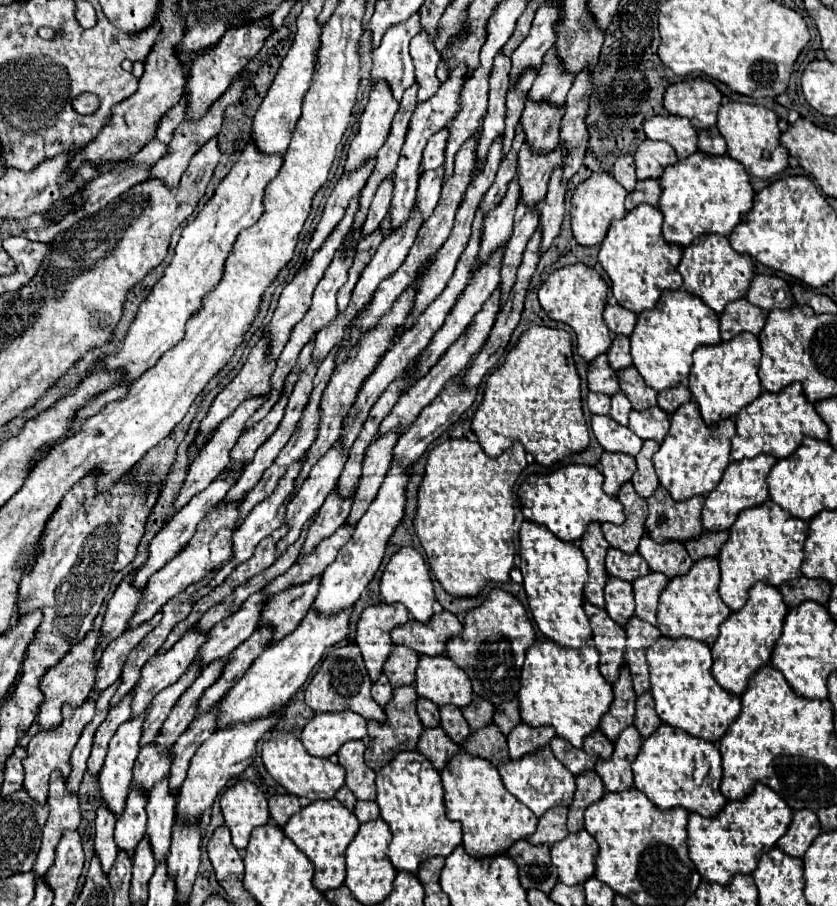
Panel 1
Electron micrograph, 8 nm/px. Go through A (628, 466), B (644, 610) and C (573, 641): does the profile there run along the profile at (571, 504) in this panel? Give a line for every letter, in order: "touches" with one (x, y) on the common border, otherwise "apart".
A: touches (603, 487)
B: apart
C: touches (551, 531)

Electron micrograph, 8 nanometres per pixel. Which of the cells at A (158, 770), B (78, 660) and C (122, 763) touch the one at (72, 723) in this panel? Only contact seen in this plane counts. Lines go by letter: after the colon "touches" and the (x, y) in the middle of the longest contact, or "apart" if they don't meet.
A: apart
B: touches (61, 713)
C: apart

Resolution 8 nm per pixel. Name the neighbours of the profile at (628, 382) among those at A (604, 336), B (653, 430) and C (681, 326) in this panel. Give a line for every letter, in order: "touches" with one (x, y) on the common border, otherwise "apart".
A: apart
B: touches (644, 409)
C: touches (644, 380)

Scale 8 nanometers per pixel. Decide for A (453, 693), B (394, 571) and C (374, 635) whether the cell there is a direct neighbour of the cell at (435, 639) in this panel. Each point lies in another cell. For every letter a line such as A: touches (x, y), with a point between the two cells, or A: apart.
A: touches (431, 655)
B: touches (425, 622)
C: touches (393, 629)

